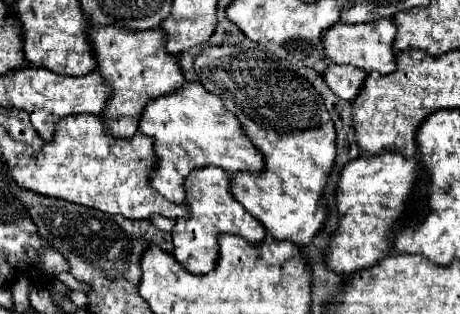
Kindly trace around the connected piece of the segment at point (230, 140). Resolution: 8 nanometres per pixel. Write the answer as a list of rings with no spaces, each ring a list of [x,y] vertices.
[[[186,82],[176,94],[168,94],[148,102],[142,112],[138,130],[154,138],[154,150],[160,160],[150,186],[176,204],[186,202],[184,180],[196,168],[218,166],[230,174],[260,174],[264,170],[264,156],[250,142],[250,138],[246,138],[238,118],[224,108],[222,100],[216,94],[208,94],[208,90],[200,86],[200,82]]]

